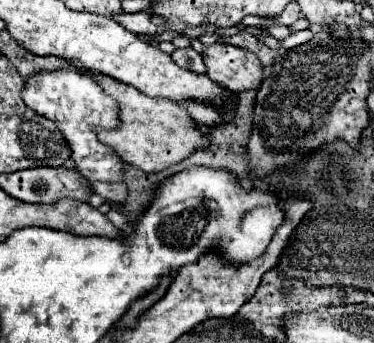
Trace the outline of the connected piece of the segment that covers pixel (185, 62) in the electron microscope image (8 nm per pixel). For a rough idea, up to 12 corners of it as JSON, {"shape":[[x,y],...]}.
{"shape":[[176,49],[172,59],[182,69],[206,73],[202,55],[194,49]]}

